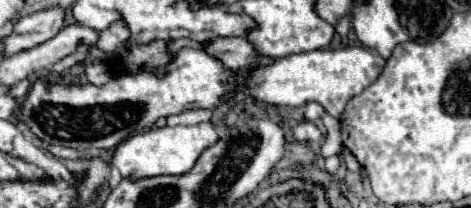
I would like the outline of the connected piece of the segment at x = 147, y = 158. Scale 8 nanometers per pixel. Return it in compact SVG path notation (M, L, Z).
M201 122L195 126L163 126L163 128L151 128L147 132L135 134L121 142L111 158L111 164L121 172L127 180L141 180L161 174L185 174L191 170L199 158L199 154L213 146L219 140L213 124Z

